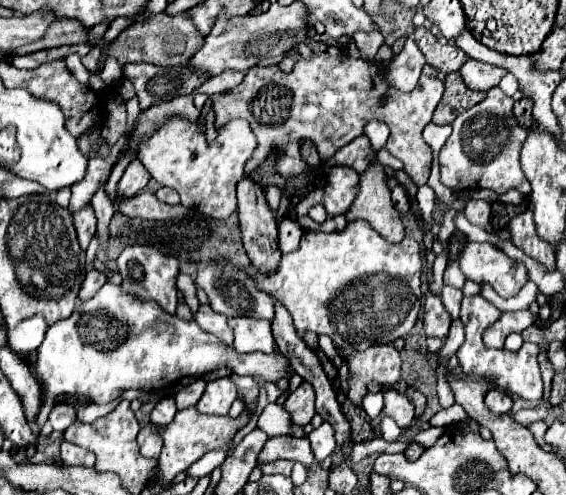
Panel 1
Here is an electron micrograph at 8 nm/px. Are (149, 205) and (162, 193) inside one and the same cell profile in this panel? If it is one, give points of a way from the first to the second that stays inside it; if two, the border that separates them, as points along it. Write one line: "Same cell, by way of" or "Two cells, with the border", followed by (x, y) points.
Two cells, with the border (156, 194), (157, 198), (161, 202), (164, 202), (165, 204), (176, 206), (180, 203)

